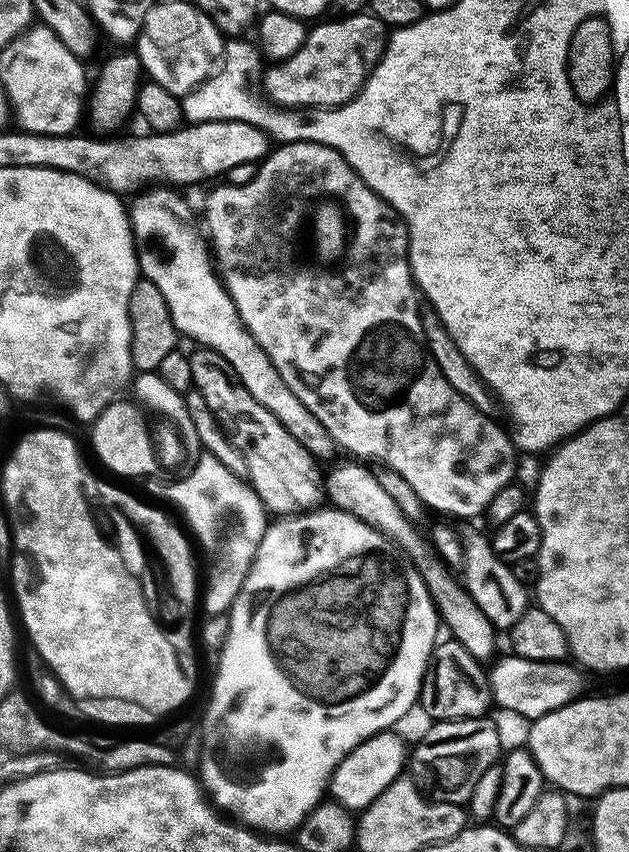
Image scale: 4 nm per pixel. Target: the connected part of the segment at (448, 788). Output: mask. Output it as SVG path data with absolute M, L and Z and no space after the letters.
M488 718L437 720L410 752L410 776L425 796L461 806L467 805L478 778L501 759L500 732Z

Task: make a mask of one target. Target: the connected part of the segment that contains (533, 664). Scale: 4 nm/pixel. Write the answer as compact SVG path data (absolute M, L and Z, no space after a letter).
M508 654L505 660L497 662L488 672L488 686L492 689L495 707L505 708L525 716L528 722L545 716L547 712L558 710L583 692L585 673L568 662L547 664L541 660L527 660L515 654Z

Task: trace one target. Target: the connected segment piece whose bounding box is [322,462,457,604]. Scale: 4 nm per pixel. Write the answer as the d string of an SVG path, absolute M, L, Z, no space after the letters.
M352 463L356 464L340 464L337 468L329 470L328 477L326 475L323 477L322 488L327 499L329 496L332 499L329 501L340 511L348 512L351 516L368 522L389 537L398 538L400 547L408 553L412 563L420 572L420 577L423 578L428 593L432 595L433 604L438 600L452 600L452 596L448 596L448 588L452 588L452 583L457 580L454 577L453 569L441 560L439 553L433 550L426 540L424 542L423 538L416 533L419 531L415 527L406 527L402 510L398 510L398 506L394 506L394 498L390 498L390 494L386 494L386 490L382 490L376 472L368 469L371 467L365 466L363 463Z

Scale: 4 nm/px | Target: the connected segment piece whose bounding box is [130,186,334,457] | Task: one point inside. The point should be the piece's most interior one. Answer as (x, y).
(170, 253)

